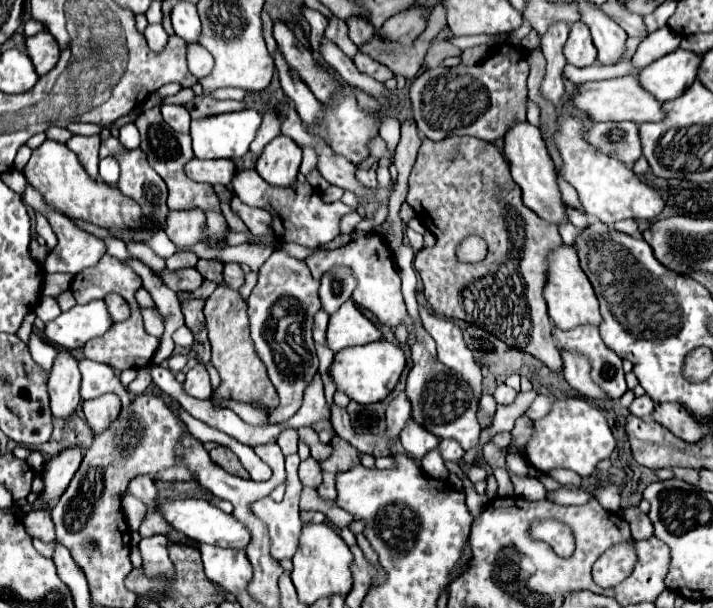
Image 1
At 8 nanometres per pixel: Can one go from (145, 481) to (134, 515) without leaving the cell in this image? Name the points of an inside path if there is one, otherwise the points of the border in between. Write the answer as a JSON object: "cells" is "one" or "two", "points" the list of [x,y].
{"cells":"two","points":[[127,492],[133,494],[135,498],[141,500],[141,502],[143,502],[143,504],[145,504],[145,506],[147,507],[148,511]]}

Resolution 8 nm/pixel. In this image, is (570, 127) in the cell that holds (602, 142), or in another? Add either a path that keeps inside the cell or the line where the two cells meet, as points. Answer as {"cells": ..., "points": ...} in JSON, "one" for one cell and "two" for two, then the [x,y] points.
{"cells":"two","points":[[588,126],[585,134],[586,141],[594,150],[597,150],[598,153],[617,158],[617,160],[621,160],[627,166],[632,167]]}

